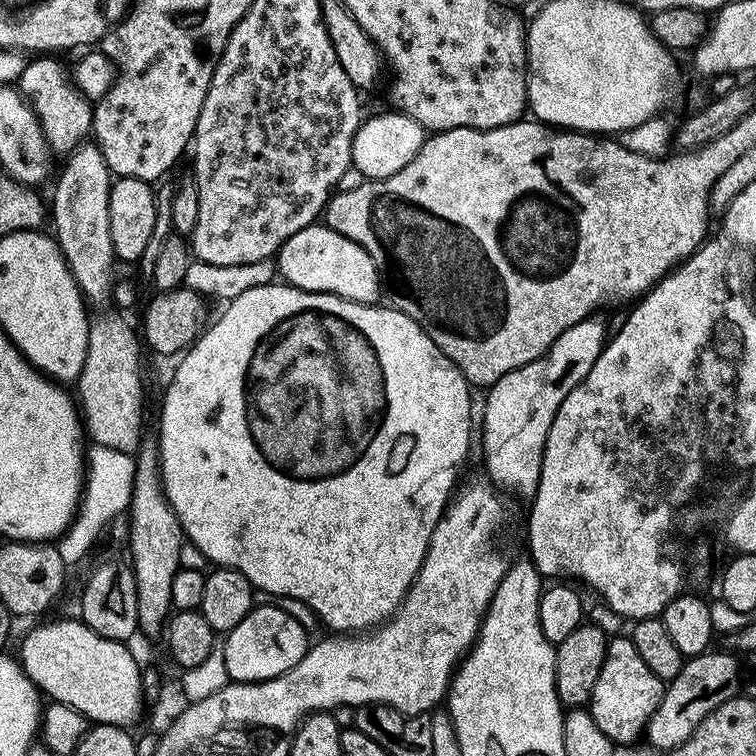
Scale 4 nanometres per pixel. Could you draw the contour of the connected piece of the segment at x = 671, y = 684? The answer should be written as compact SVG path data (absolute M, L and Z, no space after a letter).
M707 650L687 657L682 670L678 670L678 678L667 681L662 702L658 702L658 710L654 710L646 729L646 740L654 747L661 748L661 753L667 754L670 749L682 746L686 738L698 730L702 718L722 706L727 693L724 691L736 680L737 660L731 651L723 651Z

